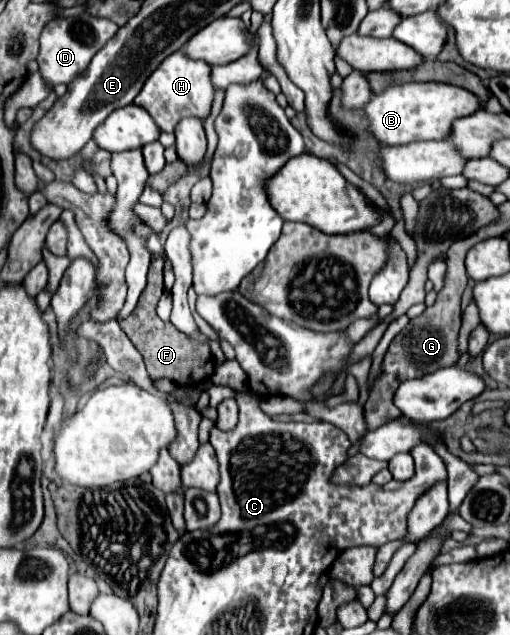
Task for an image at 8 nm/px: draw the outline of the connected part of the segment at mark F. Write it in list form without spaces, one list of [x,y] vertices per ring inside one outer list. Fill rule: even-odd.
[[[162,259],[152,261],[150,271],[148,271],[148,285],[140,295],[140,301],[136,305],[136,309],[120,321],[120,327],[124,329],[124,333],[130,337],[130,341],[134,343],[134,347],[142,353],[146,369],[150,379],[160,379],[166,377],[172,383],[180,385],[180,387],[198,387],[200,383],[206,383],[216,369],[216,363],[212,359],[210,347],[190,341],[184,333],[180,333],[178,329],[166,329],[166,325],[160,321],[160,317],[156,315],[156,303],[160,299],[160,295],[164,293],[164,281],[162,281]]]

